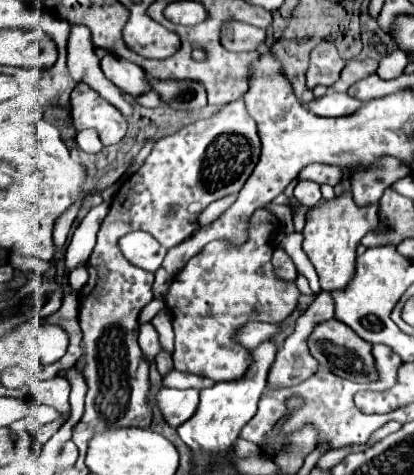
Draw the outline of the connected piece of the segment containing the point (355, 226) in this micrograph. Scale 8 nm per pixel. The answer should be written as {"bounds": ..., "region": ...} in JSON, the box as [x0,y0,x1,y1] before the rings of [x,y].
{"bounds":[302,193,382,291],"region":[[[342,193],[340,197],[334,197],[330,201],[322,199],[318,205],[310,207],[306,213],[306,225],[304,225],[304,243],[302,249],[312,261],[318,277],[320,277],[320,287],[324,291],[334,291],[334,289],[344,289],[348,281],[354,275],[354,261],[356,261],[356,247],[360,244],[360,239],[368,231],[378,231],[382,225],[380,219],[380,205],[364,205],[360,207],[352,193]]]}

